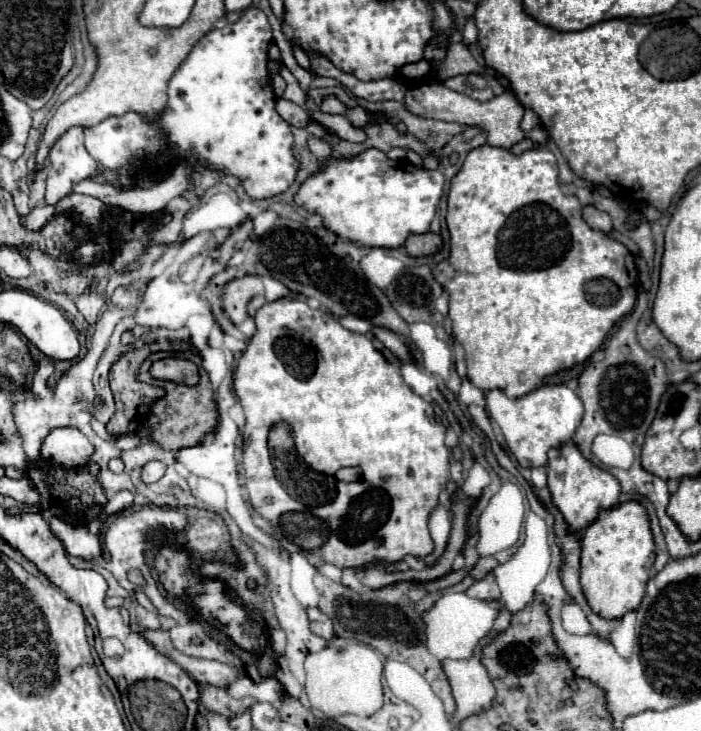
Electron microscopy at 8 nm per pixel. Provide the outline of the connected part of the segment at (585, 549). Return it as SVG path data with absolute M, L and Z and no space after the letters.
M633 500L617 504L615 508L609 510L601 510L597 520L581 532L581 586L591 610L603 618L621 618L625 612L635 610L645 594L645 584L649 580L649 570L653 562L655 542L647 510Z

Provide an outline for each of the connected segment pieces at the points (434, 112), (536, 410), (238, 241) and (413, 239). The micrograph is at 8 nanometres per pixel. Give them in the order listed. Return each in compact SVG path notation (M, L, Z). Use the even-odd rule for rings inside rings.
M423 84L423 86L407 92L405 106L413 114L423 116L423 118L437 118L437 120L445 120L445 122L459 122L465 126L477 126L487 132L487 142L497 148L511 148L513 144L517 144L523 138L531 139L536 145L541 145L548 139L546 130L541 126L537 126L529 132L521 130L519 124L523 118L523 106L511 90L505 90L501 96L495 96L487 102L479 102L479 100L473 100L471 96L453 92L453 90L445 88L443 84Z
M543 384L517 400L509 400L501 390L489 390L485 396L489 416L501 428L509 450L523 468L545 466L549 448L571 440L583 416L583 402L567 384Z
M247 220L247 222L243 222L237 230L233 230L233 232L229 234L229 238L227 238L227 240L221 244L221 248L219 248L219 254L217 254L217 262L219 262L219 264L223 264L223 266L229 264L229 258L231 258L237 250L243 248L245 240L249 238L251 228L253 228L253 222Z
M425 232L425 234L411 234L405 242L405 250L409 256L429 256L441 250L441 236L435 232Z

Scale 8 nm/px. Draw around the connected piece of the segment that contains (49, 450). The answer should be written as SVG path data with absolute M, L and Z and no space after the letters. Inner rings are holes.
M53 430L41 444L41 460L49 460L67 470L85 468L95 446L79 430Z

